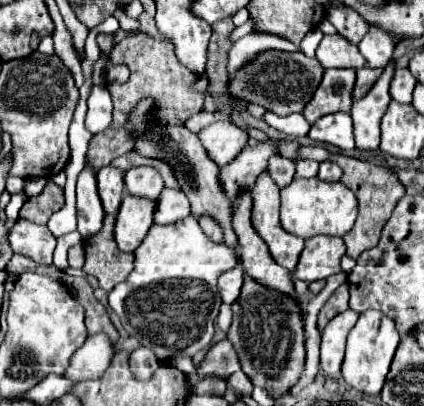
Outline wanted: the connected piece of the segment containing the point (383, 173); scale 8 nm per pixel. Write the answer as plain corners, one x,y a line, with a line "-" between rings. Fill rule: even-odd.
302,145
296,153
296,159
314,159
314,161
332,161
336,165
342,167
344,175
342,175
342,183
346,187
350,187
356,197
358,197
358,219
352,227
352,231
348,231
344,235
344,243
346,243
346,255
350,255
352,259
356,259
362,251
366,249
372,249
374,245
378,245
378,239
380,239
380,233
386,225
386,221
390,219
394,207
398,205
398,201
404,197
404,187
402,183
396,179
396,173
388,167
380,167
380,165
374,165
374,163
366,163
366,161
358,161
358,159
352,159
352,157
346,157
346,155
340,155
340,153
330,153
322,147
314,147
314,145

